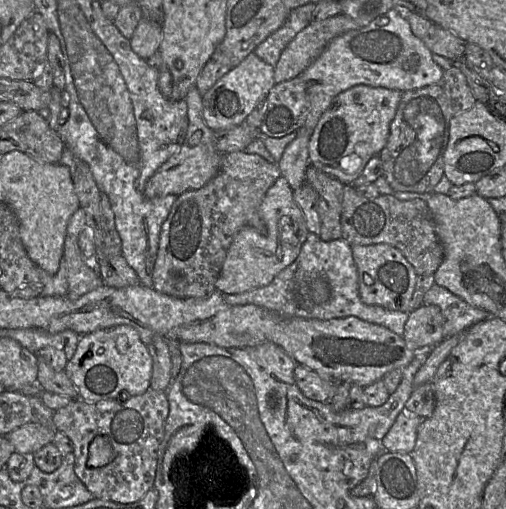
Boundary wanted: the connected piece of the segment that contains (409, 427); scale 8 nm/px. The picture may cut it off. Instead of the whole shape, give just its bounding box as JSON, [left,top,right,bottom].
[382,412,423,454]

